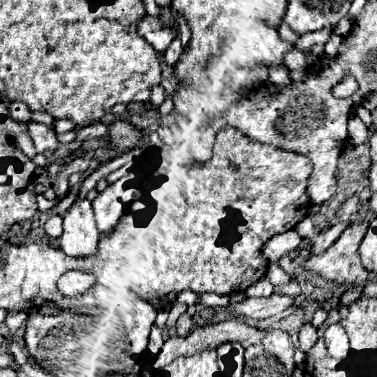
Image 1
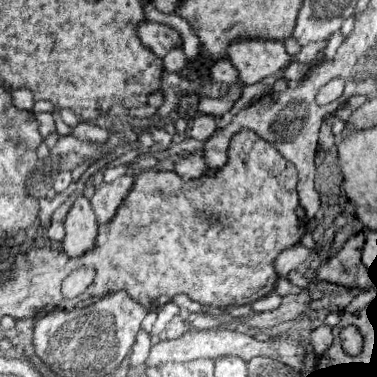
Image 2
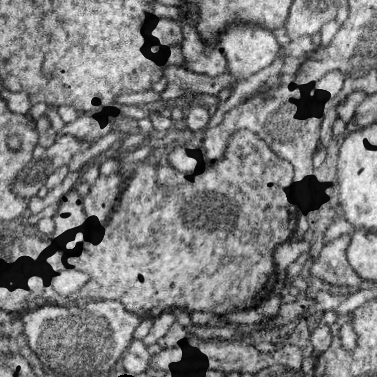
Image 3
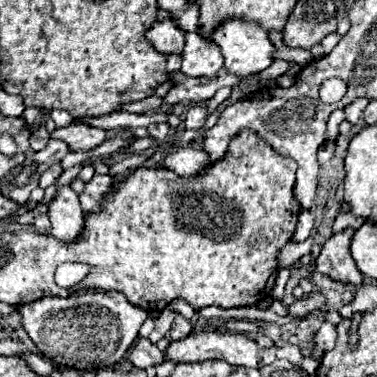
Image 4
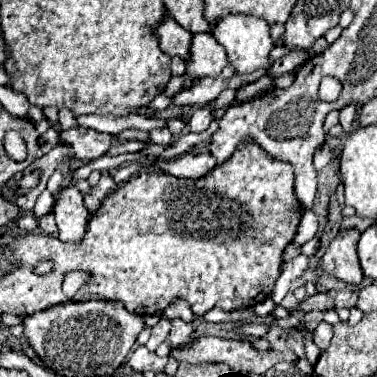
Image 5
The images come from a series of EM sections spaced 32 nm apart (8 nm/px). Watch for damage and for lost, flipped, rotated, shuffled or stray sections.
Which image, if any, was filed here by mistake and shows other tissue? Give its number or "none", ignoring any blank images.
none

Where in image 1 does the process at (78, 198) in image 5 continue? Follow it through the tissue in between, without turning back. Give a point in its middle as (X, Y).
(81, 234)

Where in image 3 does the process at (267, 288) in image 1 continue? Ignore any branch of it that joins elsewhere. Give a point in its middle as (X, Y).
(272, 306)

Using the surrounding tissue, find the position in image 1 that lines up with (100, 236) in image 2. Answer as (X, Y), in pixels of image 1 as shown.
(99, 240)

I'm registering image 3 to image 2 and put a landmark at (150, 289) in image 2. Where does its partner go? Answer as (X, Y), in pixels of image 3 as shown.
(145, 300)

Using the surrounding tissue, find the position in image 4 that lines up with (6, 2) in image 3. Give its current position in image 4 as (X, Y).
(6, 6)

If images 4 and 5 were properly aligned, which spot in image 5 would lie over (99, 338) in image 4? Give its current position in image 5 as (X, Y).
(99, 347)

